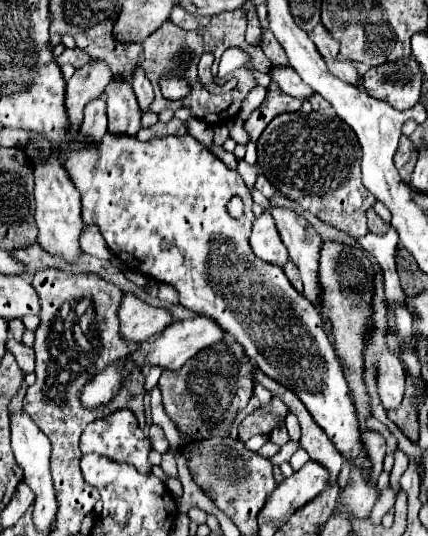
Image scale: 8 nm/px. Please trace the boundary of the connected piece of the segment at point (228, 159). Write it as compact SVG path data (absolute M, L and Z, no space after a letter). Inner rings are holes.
M211 146L209 150L211 150L211 152L213 152L213 154L215 154L215 156L217 156L217 158L219 158L219 160L225 164L225 166L235 168L235 162L237 162L237 160L235 160L233 152L227 152L223 146Z

